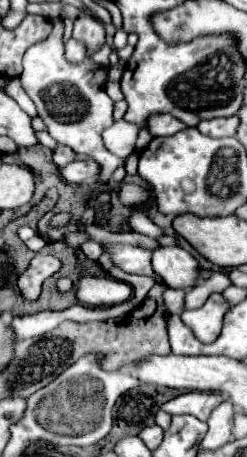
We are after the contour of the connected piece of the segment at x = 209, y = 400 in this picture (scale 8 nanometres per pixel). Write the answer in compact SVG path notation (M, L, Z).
M191 391L191 393L183 393L171 401L167 401L165 405L161 405L161 409L169 415L195 415L201 421L207 421L211 411L223 401L223 397L219 393L209 393L209 391Z

